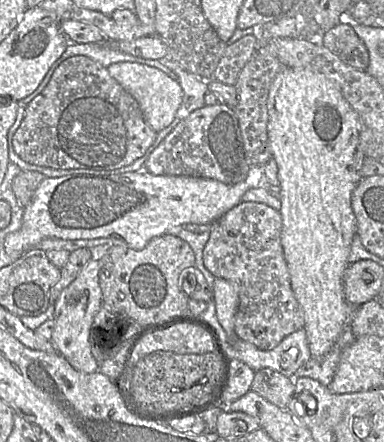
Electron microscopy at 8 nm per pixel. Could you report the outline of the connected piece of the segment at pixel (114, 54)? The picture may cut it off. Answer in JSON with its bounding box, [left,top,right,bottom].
[50,41,177,81]

